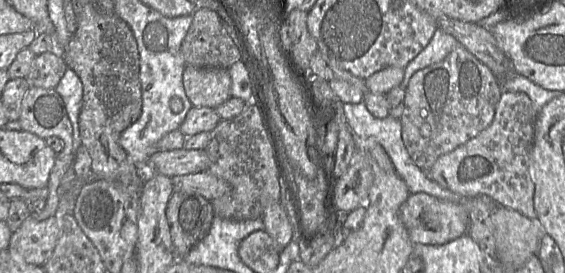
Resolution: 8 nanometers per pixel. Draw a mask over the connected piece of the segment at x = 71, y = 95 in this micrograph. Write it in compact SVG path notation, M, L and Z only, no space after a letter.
M67 68L55 90L62 98L72 124L73 153L75 158L77 150L82 146L79 116L83 104L83 84L78 75L72 69Z

